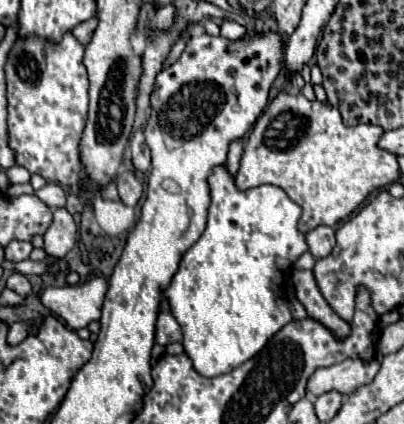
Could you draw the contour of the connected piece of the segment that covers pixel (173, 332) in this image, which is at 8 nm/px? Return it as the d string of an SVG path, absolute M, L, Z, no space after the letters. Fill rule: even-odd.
M162 312L156 320L156 344L166 346L170 342L182 342L182 328L170 312Z

